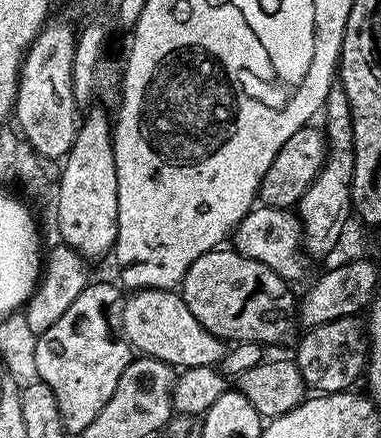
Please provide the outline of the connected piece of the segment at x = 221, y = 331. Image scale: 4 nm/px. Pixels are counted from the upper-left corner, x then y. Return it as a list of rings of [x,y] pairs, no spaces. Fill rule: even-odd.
[[[215,248],[208,253],[202,253],[186,270],[180,283],[180,293],[189,311],[206,331],[212,332],[223,342],[256,342],[265,346],[284,342],[291,345],[296,334],[291,331],[290,318],[292,322],[298,300],[290,292],[287,279],[280,277],[262,261],[245,257],[233,248],[222,249]]]

